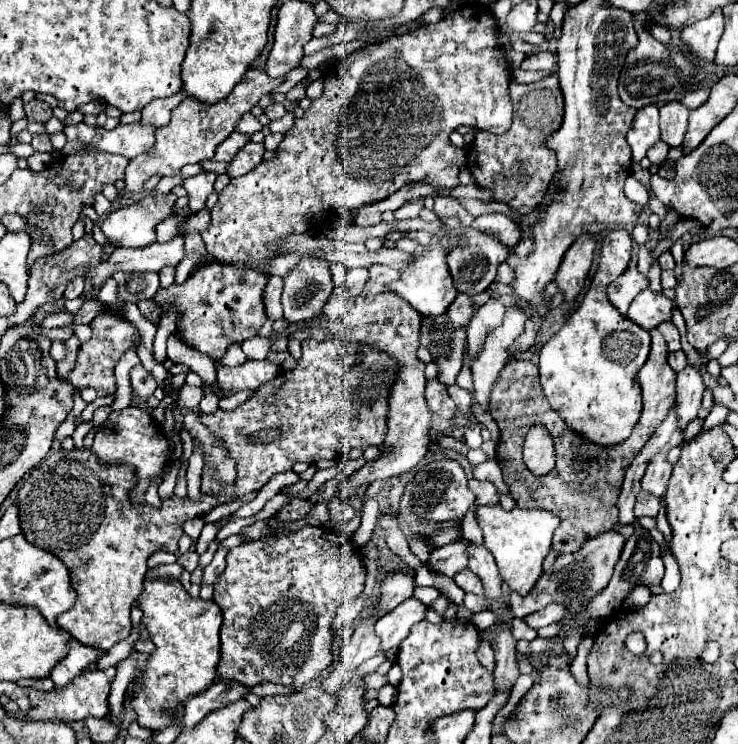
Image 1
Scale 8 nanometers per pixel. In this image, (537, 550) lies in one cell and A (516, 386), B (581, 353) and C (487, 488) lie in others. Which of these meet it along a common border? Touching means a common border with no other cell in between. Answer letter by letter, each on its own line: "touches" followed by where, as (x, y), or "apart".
A: touches (548, 512)
B: apart
C: touches (486, 505)

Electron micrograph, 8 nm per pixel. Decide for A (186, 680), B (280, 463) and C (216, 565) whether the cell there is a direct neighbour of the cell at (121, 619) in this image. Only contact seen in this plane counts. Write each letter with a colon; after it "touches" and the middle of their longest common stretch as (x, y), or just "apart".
A: touches (142, 591)
B: touches (225, 447)
C: apart

